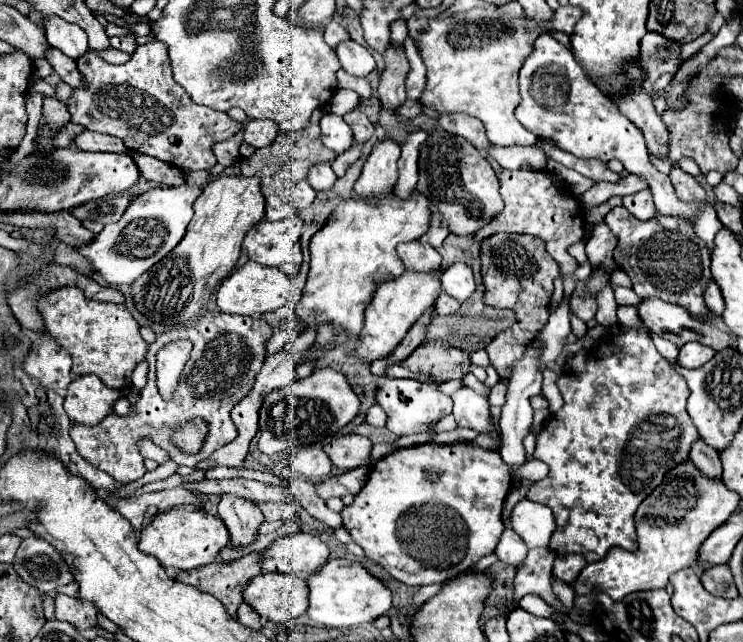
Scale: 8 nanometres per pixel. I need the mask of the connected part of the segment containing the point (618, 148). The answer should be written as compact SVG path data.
M544 33L536 39L532 55L528 55L520 69L520 97L522 101L516 107L516 119L524 129L532 131L544 141L550 141L560 151L572 153L580 159L600 159L602 163L608 163L616 157L624 165L626 173L644 177L648 181L660 215L676 215L688 219L694 225L696 235L712 249L714 235L722 227L714 207L678 201L668 175L660 173L652 165L642 131L632 121L628 121L622 111L618 111L612 99L608 99L608 95L604 95L598 85L594 85L584 75L584 69L580 63L576 63L572 51L562 43L556 43L550 33Z

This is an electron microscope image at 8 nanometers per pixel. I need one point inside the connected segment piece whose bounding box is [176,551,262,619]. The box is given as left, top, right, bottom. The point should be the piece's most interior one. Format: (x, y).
(226, 581)

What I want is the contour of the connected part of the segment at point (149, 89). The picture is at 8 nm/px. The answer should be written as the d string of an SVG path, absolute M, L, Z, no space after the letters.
M150 41L146 45L140 45L132 59L124 65L112 65L106 63L98 53L88 51L78 59L78 69L88 81L88 89L76 89L68 101L68 111L72 115L74 123L84 125L88 131L108 133L114 137L120 137L124 145L128 145L132 151L146 153L150 157L168 161L170 165L178 169L212 169L218 161L212 151L212 145L218 141L230 139L236 131L240 131L244 125L234 121L228 113L208 109L204 105L194 103L188 93L174 81L172 67L168 63L168 47L160 41Z

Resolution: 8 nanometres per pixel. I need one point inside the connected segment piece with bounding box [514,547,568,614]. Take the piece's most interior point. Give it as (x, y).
(534, 575)

